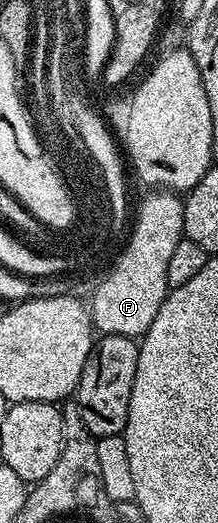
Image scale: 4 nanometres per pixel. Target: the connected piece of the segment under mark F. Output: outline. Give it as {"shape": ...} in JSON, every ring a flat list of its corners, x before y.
{"shape":[[165,188,155,189,138,206,138,215,133,215,132,225,129,227,130,239,126,247,121,247,122,262,118,262,118,270,113,269,114,277,98,290,92,297,88,309,93,329,99,335,115,334,116,336,128,336,138,340,145,334,147,328,156,320,156,312,160,312,160,304,168,297,168,264,172,261,172,252,176,244,184,237,184,202,177,193]]}

